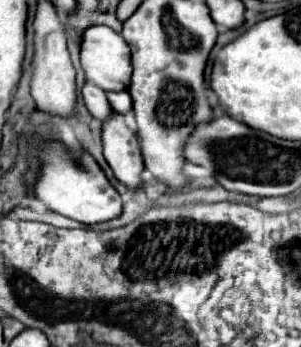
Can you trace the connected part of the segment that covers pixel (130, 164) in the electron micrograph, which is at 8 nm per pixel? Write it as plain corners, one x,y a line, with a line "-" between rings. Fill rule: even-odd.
114,113
112,119
102,123
102,143
104,157
114,171
114,177
134,193
142,185
144,159
136,133
124,123
124,115

